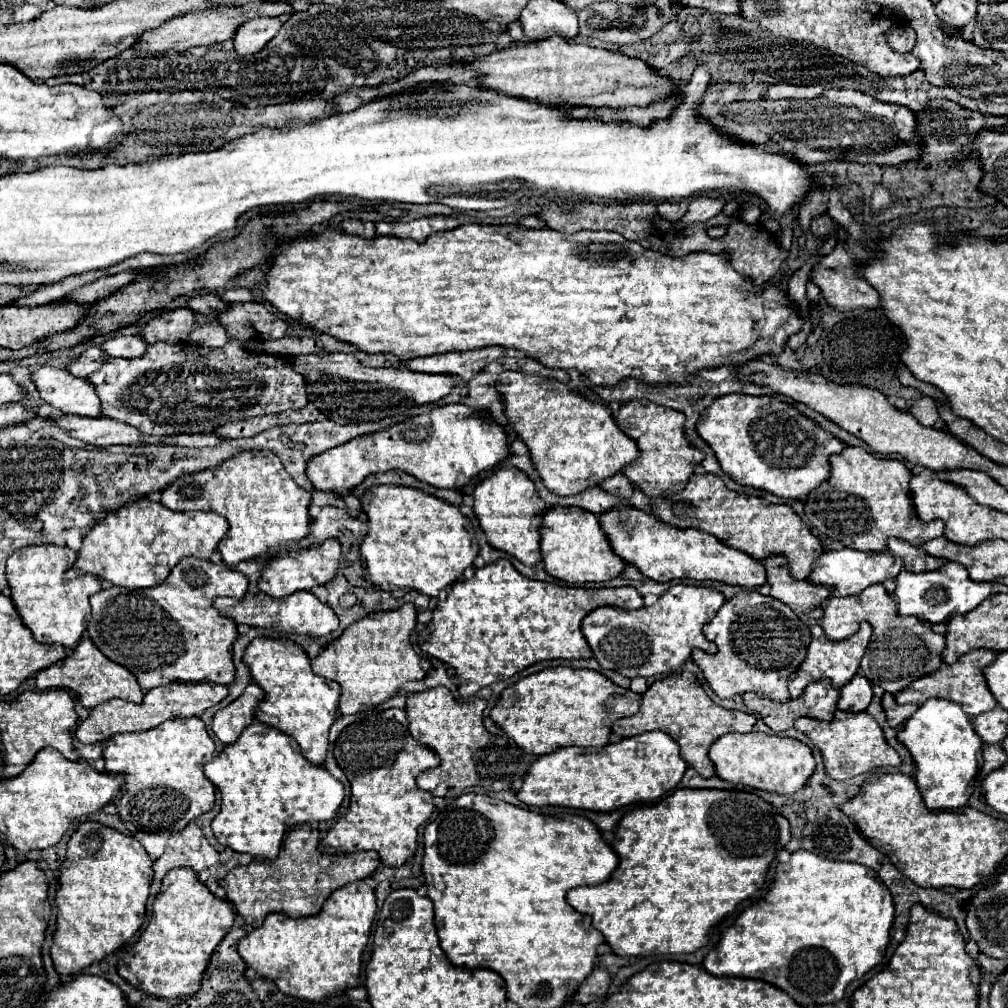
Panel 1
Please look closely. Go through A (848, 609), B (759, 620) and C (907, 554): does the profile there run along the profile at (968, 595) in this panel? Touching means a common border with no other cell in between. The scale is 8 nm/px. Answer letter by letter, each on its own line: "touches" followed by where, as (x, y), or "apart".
A: touches (908, 615)
B: apart
C: touches (924, 571)

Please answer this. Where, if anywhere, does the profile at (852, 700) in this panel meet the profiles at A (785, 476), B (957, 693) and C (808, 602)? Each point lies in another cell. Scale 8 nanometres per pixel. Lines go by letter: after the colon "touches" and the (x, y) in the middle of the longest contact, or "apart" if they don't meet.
A: apart
B: apart
C: apart

